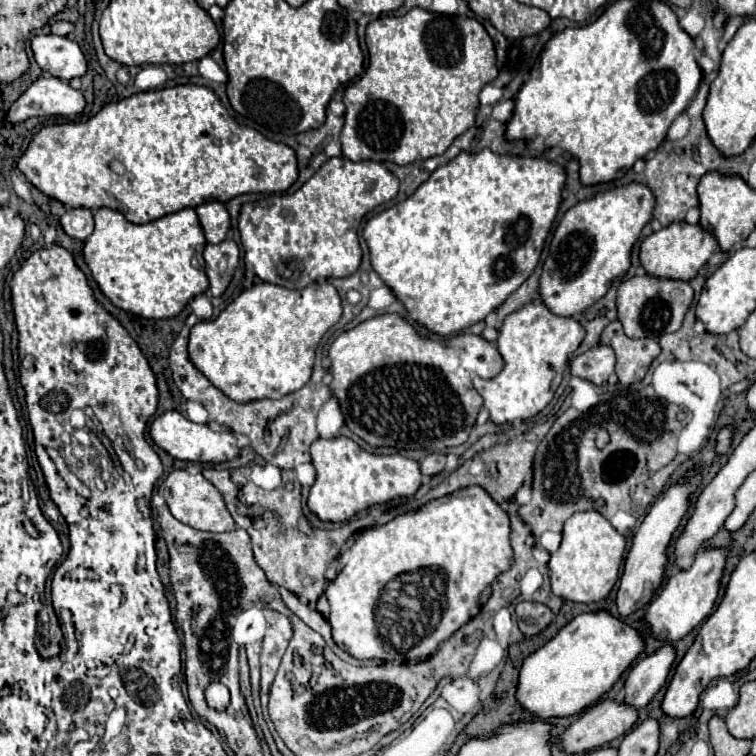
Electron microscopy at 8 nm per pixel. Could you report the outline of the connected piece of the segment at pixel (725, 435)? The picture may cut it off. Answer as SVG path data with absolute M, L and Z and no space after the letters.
M723 428L723 430L719 432L717 446L715 446L715 452L717 452L717 454L723 454L723 452L727 452L727 448L729 448L729 444L731 444L731 436L733 436L731 428Z

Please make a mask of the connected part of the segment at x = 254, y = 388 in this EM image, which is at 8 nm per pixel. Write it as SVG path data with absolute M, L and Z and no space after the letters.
M325 280L301 290L261 282L241 292L215 320L191 328L191 362L235 402L281 398L307 384L323 334L341 318L341 296Z

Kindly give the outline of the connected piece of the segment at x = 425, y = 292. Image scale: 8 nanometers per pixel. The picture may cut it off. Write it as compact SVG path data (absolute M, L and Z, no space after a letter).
M489 148L477 152L477 154L467 154L461 152L457 158L453 158L451 162L447 162L445 166L439 166L425 184L421 184L417 188L417 192L413 196L409 196L407 200L383 210L381 214L375 214L363 228L363 238L367 240L367 246L371 250L371 264L373 270L381 276L381 280L393 290L393 294L397 296L397 300L401 300L405 304L405 308L409 310L411 318L417 320L419 324L423 324L427 330L439 334L439 336L451 336L461 332L463 328L477 324L481 320L485 320L485 316L489 312L493 312L495 308L499 308L505 298L515 292L535 270L539 256L543 252L543 244L549 236L549 230L555 222L557 210L559 210L559 202L561 202L561 190L565 186L565 178L567 172L563 166L549 162L545 158L531 158L531 156L509 156L509 154L495 154Z

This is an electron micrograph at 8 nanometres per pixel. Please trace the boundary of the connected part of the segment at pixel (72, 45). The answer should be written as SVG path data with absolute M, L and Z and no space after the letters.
M35 36L31 40L31 50L39 68L59 80L69 82L75 76L81 78L87 70L79 44L65 36Z

